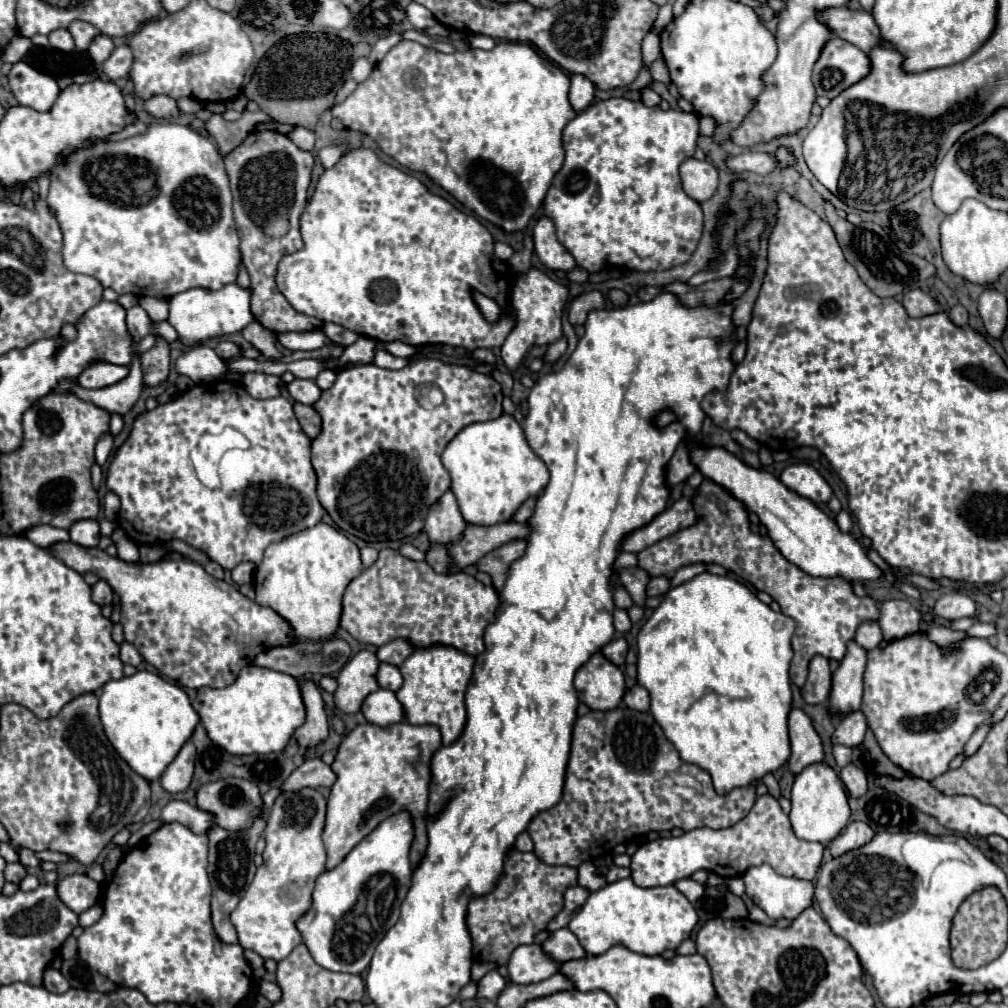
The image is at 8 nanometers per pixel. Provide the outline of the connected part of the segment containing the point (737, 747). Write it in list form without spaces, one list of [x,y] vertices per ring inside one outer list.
[[[699,574],[693,580],[669,590],[665,600],[653,612],[653,616],[645,622],[637,636],[637,682],[649,690],[651,696],[651,714],[657,724],[663,728],[669,742],[677,748],[681,758],[689,764],[697,764],[707,770],[713,778],[713,786],[719,794],[727,794],[733,788],[745,788],[769,772],[779,770],[791,756],[789,734],[787,734],[787,716],[791,710],[791,680],[789,680],[789,664],[793,658],[791,636],[797,628],[797,622],[781,612],[773,612],[767,604],[763,604],[745,584],[731,576],[715,576],[715,574]]]

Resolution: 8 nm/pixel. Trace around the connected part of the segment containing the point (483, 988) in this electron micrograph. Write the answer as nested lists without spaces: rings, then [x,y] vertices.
[[[491,970],[479,980],[479,984],[477,984],[477,998],[495,1000],[499,996],[499,992],[505,988],[505,984],[507,984],[505,978],[497,970]]]

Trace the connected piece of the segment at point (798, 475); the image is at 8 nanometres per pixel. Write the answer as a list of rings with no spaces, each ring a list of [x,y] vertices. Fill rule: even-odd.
[[[791,464],[781,472],[779,478],[787,488],[797,492],[799,496],[813,500],[815,504],[829,502],[833,496],[831,486],[811,464]]]

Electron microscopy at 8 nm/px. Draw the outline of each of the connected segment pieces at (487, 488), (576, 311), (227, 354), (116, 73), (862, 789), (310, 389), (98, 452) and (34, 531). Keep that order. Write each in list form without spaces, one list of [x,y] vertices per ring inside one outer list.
[[[513,416],[475,422],[465,426],[443,450],[441,460],[455,482],[455,498],[469,524],[493,526],[513,518],[517,508],[531,496],[537,496],[549,482],[549,472],[541,458],[529,448],[521,426]]]
[[[587,292],[577,296],[569,306],[569,322],[573,326],[583,324],[585,316],[589,316],[593,308],[605,308],[605,298],[601,292]]]
[[[223,340],[223,342],[219,342],[219,344],[217,344],[215,352],[217,352],[223,360],[229,360],[229,358],[233,358],[233,356],[239,356],[239,354],[241,354],[241,348],[239,348],[235,342]]]
[[[123,44],[113,50],[113,54],[103,62],[101,70],[107,74],[109,80],[117,80],[121,76],[127,76],[131,66],[133,66],[133,52],[127,44]]]
[[[855,764],[843,766],[839,776],[841,776],[841,780],[843,780],[845,788],[847,788],[847,794],[851,798],[861,798],[867,792],[867,784],[869,784],[867,774],[861,768],[857,768]]]
[[[295,378],[293,382],[287,384],[287,390],[289,390],[291,398],[301,404],[313,404],[321,396],[321,390],[317,388],[317,384],[313,380]]]
[[[109,432],[101,434],[101,438],[99,438],[99,442],[97,442],[97,448],[95,448],[95,460],[97,460],[99,466],[105,464],[105,460],[107,460],[109,454],[111,454],[111,448],[113,448],[113,436],[111,436]]]
[[[39,524],[39,526],[33,526],[25,538],[29,538],[33,544],[41,546],[41,548],[47,548],[55,542],[65,542],[69,540],[69,532],[67,530],[61,530],[61,528],[53,528],[49,524]]]

